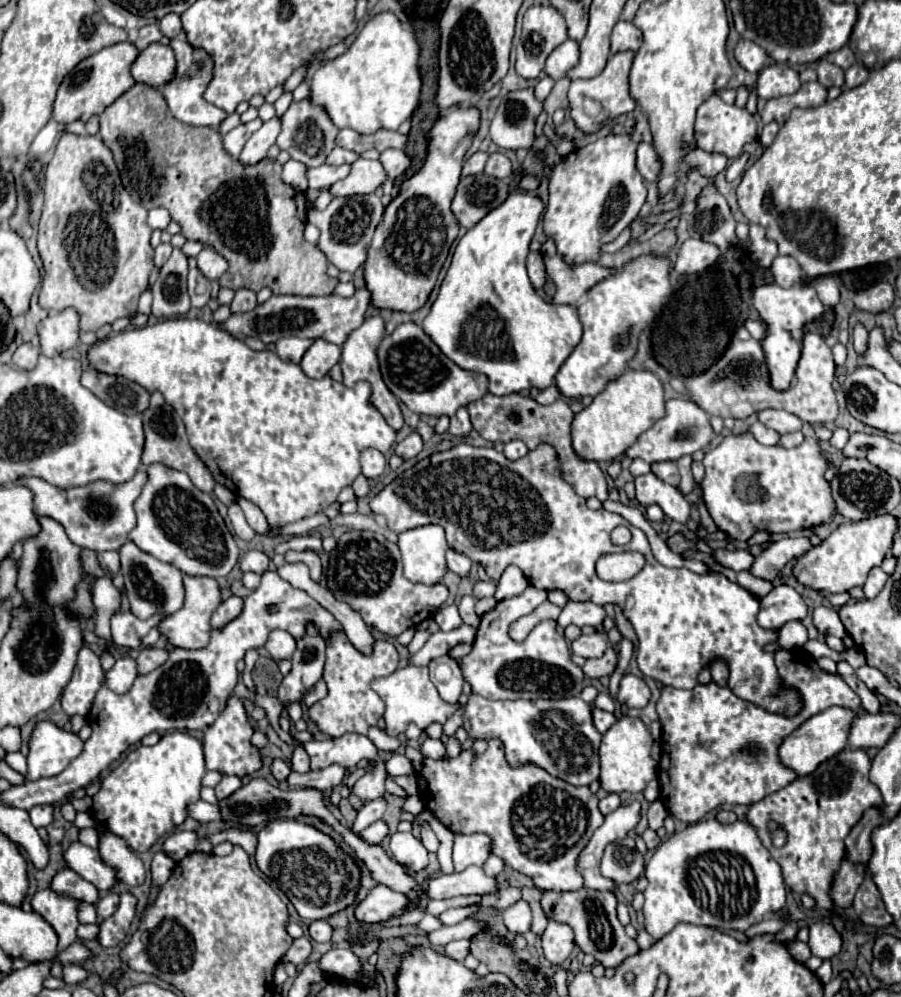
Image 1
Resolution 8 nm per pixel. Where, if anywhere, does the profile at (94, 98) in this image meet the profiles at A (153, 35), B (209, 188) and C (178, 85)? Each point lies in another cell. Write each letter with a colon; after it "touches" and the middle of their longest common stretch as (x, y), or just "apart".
A: touches (134, 44)
B: touches (117, 98)
C: apart

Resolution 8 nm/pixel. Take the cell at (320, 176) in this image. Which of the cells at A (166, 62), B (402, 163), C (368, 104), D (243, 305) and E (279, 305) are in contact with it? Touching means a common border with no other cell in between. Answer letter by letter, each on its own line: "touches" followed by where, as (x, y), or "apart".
A: apart
B: apart
C: apart
D: apart
E: apart

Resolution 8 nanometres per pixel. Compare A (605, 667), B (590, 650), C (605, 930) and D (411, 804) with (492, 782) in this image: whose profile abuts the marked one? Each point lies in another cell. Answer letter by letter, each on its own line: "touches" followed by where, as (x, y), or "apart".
A: apart
B: apart
C: touches (563, 891)
D: touches (421, 800)

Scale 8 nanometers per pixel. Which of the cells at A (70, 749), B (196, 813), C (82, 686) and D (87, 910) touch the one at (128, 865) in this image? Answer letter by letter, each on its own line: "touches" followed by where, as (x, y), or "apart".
A: apart
B: apart
C: apart
D: apart

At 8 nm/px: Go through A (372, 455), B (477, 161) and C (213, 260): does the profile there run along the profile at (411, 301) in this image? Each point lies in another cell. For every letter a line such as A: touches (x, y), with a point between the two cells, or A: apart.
A: apart
B: touches (462, 166)
C: apart

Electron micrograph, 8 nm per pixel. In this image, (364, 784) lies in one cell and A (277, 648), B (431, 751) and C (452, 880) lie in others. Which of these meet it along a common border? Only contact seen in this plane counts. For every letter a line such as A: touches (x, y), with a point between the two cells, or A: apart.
A: apart
B: apart
C: apart

